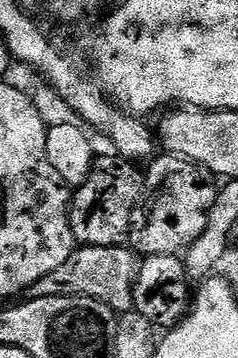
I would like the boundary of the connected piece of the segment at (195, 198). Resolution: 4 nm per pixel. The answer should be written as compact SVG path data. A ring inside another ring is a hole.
M161 153L152 160L153 168L141 189L141 200L129 222L127 243L138 256L181 255L207 229L211 209L217 200L215 176L178 155ZM158 158L158 159L157 159ZM157 159L157 160L156 160ZM154 162L154 163L153 163Z

